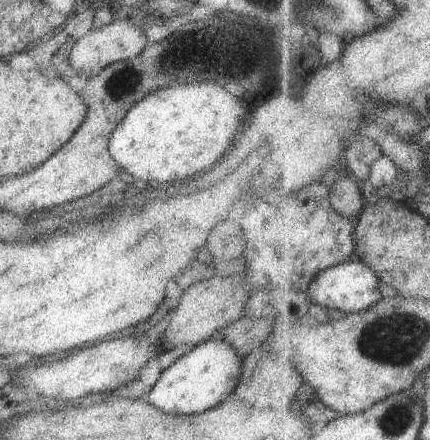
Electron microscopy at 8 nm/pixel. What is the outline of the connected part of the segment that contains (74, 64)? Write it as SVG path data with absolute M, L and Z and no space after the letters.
M137 18L114 19L110 24L104 25L98 30L90 30L81 36L72 46L69 53L69 65L77 74L84 72L86 76L93 77L100 69L116 61L128 60L140 54L147 44Z

